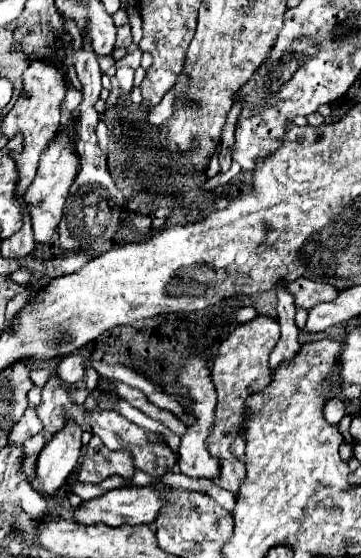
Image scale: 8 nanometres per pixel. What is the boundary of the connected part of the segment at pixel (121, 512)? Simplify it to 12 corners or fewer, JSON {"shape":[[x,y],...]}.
{"shape":[[121,487],[83,501],[83,525],[153,523],[165,505],[155,487]]}

